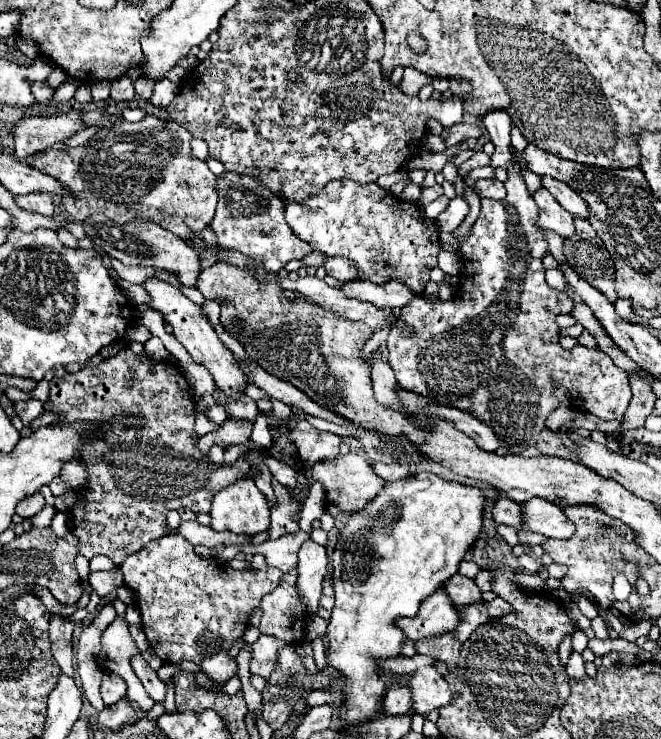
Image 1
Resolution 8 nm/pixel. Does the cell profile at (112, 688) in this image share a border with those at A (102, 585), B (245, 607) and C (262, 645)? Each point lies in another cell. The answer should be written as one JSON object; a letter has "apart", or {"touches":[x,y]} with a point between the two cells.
{"A":"apart","B":"apart","C":"apart"}

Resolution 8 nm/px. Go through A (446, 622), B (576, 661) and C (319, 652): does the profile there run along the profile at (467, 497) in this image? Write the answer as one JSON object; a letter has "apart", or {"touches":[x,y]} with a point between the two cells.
{"A":{"touches":[415,615]},"B":"apart","C":{"touches":[326,653]}}

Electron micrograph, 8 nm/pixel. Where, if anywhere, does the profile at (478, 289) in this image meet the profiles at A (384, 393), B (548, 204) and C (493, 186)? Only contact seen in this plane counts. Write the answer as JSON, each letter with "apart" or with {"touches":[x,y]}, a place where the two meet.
{"A":{"touches":[392,369]},"B":{"touches":[538,214]},"C":{"touches":[498,199]}}

